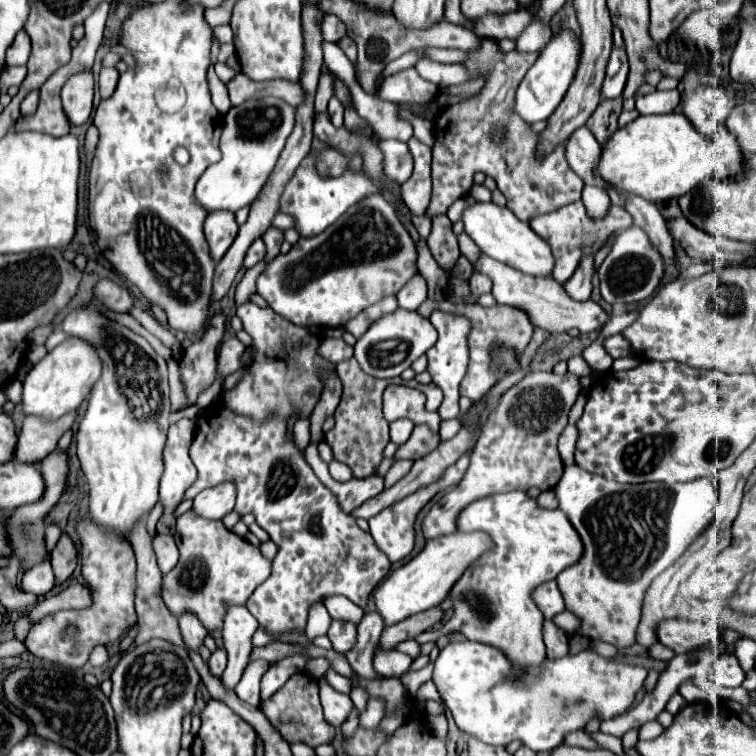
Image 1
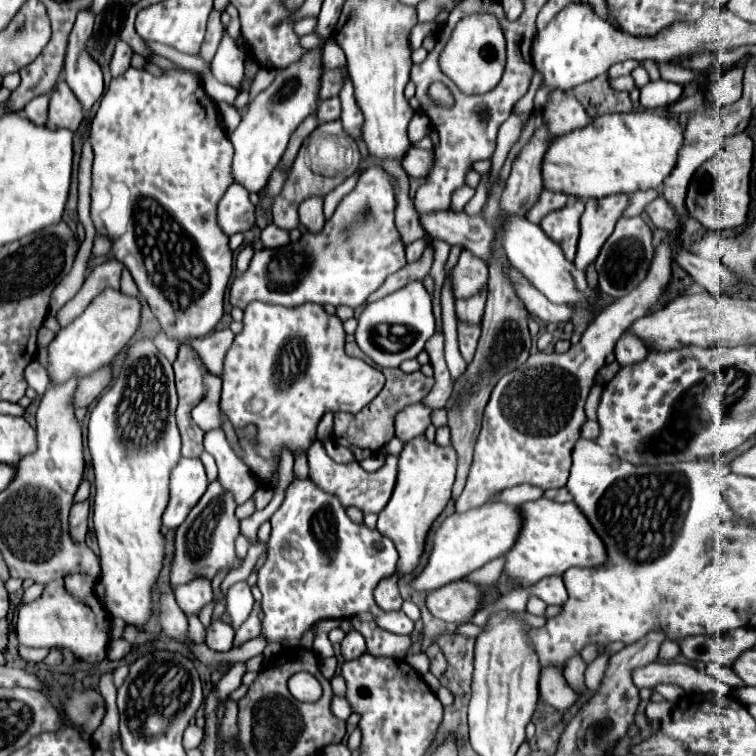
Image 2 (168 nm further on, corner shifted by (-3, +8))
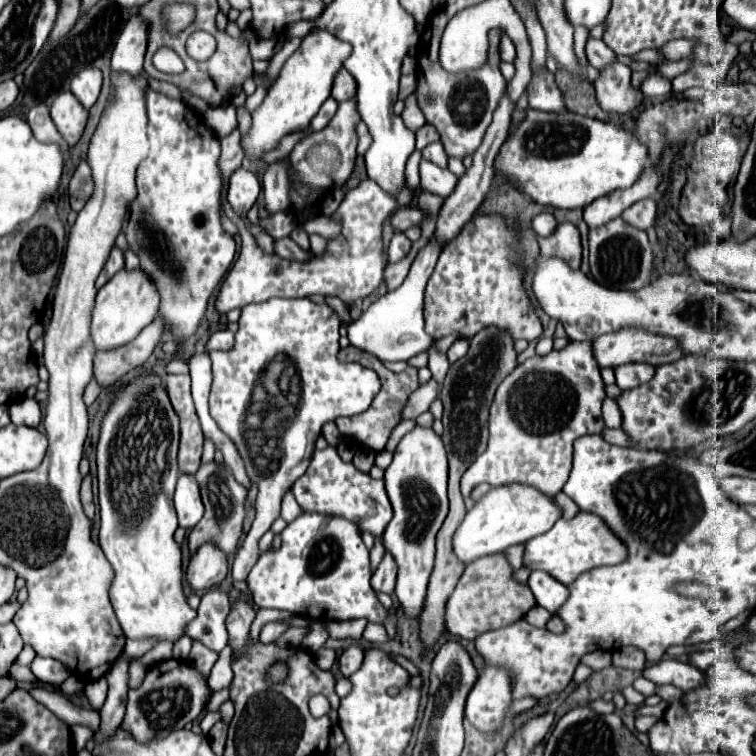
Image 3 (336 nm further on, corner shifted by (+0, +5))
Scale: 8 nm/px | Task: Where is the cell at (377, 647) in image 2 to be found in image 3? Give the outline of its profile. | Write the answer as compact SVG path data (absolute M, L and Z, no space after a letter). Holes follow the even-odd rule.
M368 623L366 629L364 629L364 633L362 633L362 637L364 637L366 641L378 643L378 645L388 643L388 633L386 633L384 625L376 625L376 623Z

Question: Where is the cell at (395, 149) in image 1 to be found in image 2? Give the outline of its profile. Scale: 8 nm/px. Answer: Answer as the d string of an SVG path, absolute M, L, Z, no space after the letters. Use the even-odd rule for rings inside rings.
M409 148L407 156L403 158L401 164L409 176L423 178L423 176L427 176L427 168L431 168L431 160L435 160L435 156L431 156L429 150Z

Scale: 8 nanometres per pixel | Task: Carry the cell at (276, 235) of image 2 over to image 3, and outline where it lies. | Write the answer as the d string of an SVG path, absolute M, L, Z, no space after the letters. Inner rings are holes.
M284 237L284 239L278 239L274 241L274 251L276 255L280 255L282 259L306 259L310 253L300 249L290 237Z

